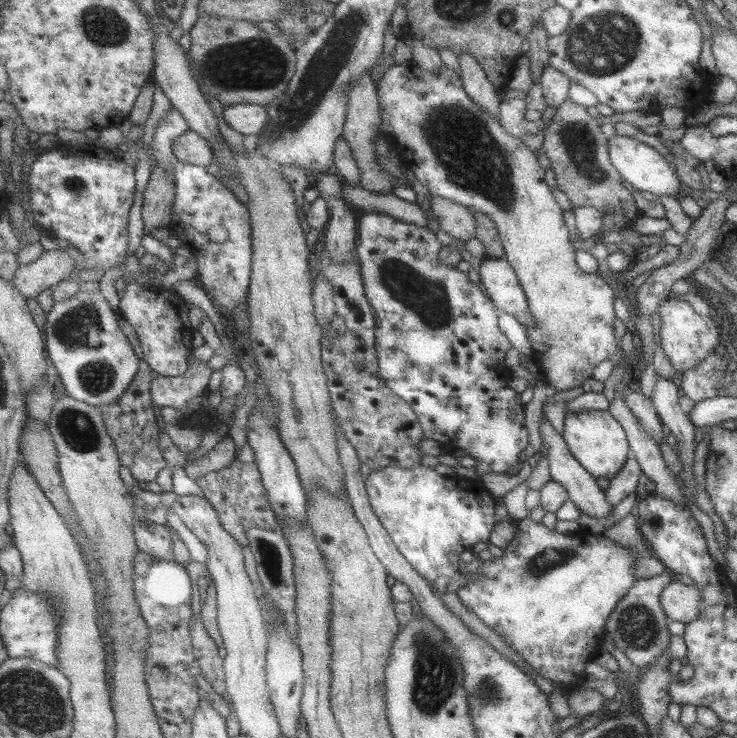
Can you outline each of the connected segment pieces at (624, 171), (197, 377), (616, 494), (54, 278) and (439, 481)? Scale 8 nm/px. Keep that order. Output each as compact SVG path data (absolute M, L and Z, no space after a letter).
M611 136L606 140L607 156L611 166L620 174L620 177L629 182L636 190L650 192L658 196L674 196L680 198L684 191L679 187L679 179L673 172L672 164L654 148L639 142L634 137Z
M190 358L190 367L181 376L159 375L152 383L152 399L160 408L164 406L174 406L178 408L187 425L187 418L193 412L188 408L187 403L197 396L207 395L209 391L209 378L213 370L207 363L199 362L195 358Z
M628 456L623 467L615 475L611 476L605 494L605 500L611 508L617 506L621 500L624 500L629 494L636 490L640 474L640 467L632 456Z
M65 249L46 250L42 258L29 265L23 265L16 272L16 277L13 282L18 286L18 289L27 297L34 298L39 296L43 290L47 290L50 286L55 286L66 278L72 276L76 269L76 260L71 258L71 254Z
M393 466L372 472L366 480L366 486L381 527L387 532L400 555L439 595L444 594L445 586L462 569L458 554L488 544L490 532L497 523L493 515L496 500L490 497L481 483L473 480L469 474L449 478L440 476L433 468L425 466L405 469Z

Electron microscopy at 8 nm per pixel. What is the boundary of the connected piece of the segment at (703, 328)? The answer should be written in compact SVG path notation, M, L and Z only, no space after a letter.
M667 297L659 303L656 314L659 315L660 322L657 332L659 344L675 370L675 378L686 370L695 368L709 353L720 348L719 328L713 321L712 313L701 316L683 299Z

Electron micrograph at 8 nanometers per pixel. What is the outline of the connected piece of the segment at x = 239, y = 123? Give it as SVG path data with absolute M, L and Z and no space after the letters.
M239 103L225 107L224 120L232 129L252 138L263 132L269 122L269 113L265 105Z

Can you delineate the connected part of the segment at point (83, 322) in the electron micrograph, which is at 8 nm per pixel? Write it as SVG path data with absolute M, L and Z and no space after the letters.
M100 289L93 293L79 291L70 300L56 302L51 312L48 312L45 326L46 350L69 396L84 403L101 406L120 399L136 379L140 371L140 358L130 338L121 328L120 315L120 312L107 302Z

